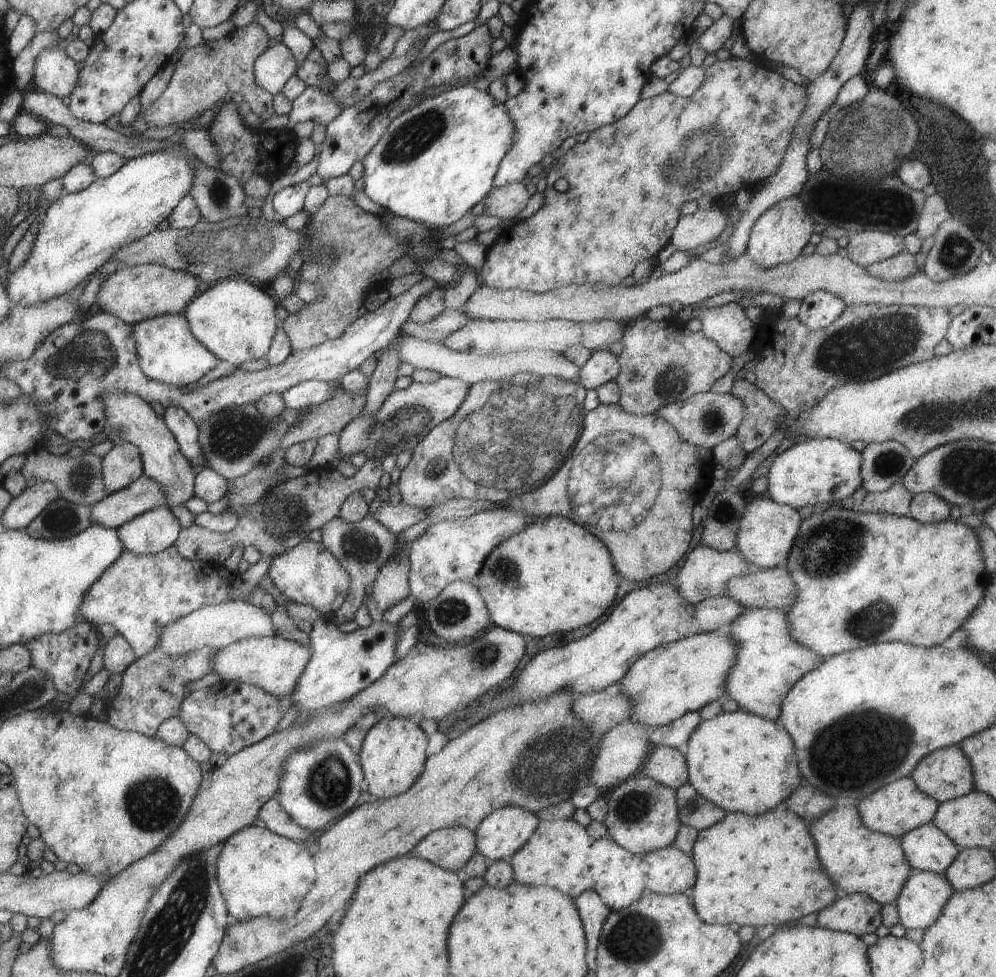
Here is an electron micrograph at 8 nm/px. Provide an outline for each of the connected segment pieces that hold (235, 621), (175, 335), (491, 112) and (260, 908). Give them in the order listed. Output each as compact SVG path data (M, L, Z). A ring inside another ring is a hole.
M232 600L215 605L204 605L174 622L166 623L166 626L160 629L155 648L175 657L194 652L202 647L221 649L242 639L274 635L278 635L275 621L263 608L246 601Z
M183 312L140 321L133 326L133 331L139 365L144 374L155 381L179 388L191 388L202 376L220 364L221 360L194 338Z
M468 83L440 93L435 97L428 97L422 102L405 110L402 114L394 117L386 127L383 135L375 142L375 145L366 153L364 158L364 177L365 177L365 194L376 204L380 204L383 209L387 209L395 215L414 219L415 221L429 225L430 228L439 229L446 228L450 224L454 224L460 220L471 208L478 204L487 196L493 187L493 180L496 176L499 162L504 158L507 150L513 141L514 123L511 121L510 115L506 112L504 104L497 104L488 91L480 91L474 84Z
M260 823L231 834L216 861L218 884L227 911L238 921L257 916L289 917L318 880L318 868L303 843L280 836Z

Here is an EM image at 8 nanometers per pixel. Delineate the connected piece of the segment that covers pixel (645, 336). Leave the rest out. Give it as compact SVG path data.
M648 315L641 316L626 325L625 334L621 340L623 352L618 357L621 369L615 378L621 390L618 404L629 413L647 415L655 413L663 406L686 400L698 393L705 393L712 384L722 378L731 368L733 357L726 354L702 331L690 331L685 325L674 322L671 318L652 320Z

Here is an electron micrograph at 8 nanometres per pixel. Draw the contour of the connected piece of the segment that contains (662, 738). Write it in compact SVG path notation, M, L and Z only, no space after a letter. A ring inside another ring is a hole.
M699 711L687 712L668 724L657 726L649 734L649 742L652 746L677 748L682 754L686 754L688 739L701 722Z

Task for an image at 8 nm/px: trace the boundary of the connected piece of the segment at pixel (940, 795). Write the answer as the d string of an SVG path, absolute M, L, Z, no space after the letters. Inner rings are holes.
M958 745L936 749L921 758L910 778L924 794L939 803L961 797L975 788L970 761Z

